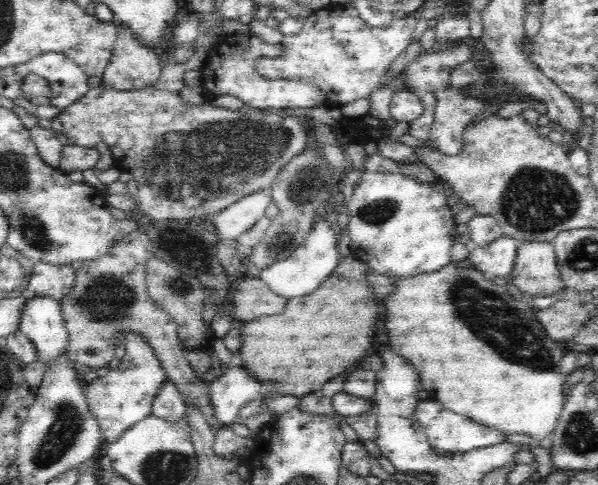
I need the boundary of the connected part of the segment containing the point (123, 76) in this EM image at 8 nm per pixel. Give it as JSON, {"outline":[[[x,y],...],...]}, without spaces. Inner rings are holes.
{"outline":[[[112,20],[111,24],[115,24],[117,36],[112,48],[112,57],[107,64],[106,72],[104,72],[102,87],[118,91],[132,91],[154,87],[163,68],[163,66],[160,66],[156,52],[154,52],[152,47],[144,45],[136,37],[136,33],[130,31],[128,27],[124,27],[124,25],[120,25],[114,20]]]}

